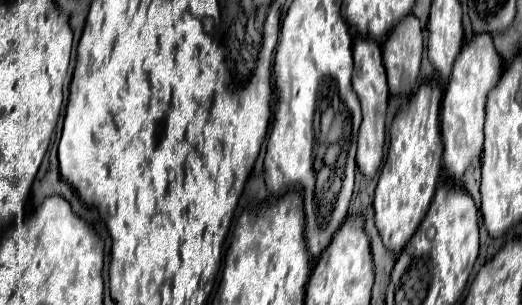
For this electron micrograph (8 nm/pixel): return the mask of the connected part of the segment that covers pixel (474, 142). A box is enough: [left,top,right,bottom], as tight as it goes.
[440,33,502,177]

